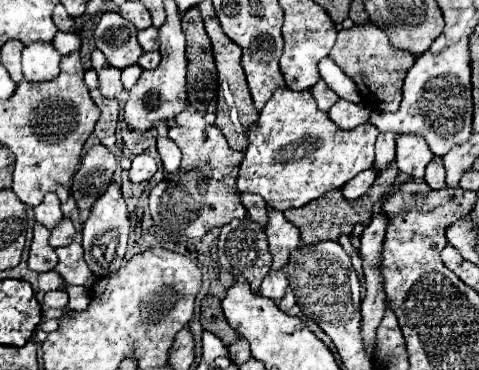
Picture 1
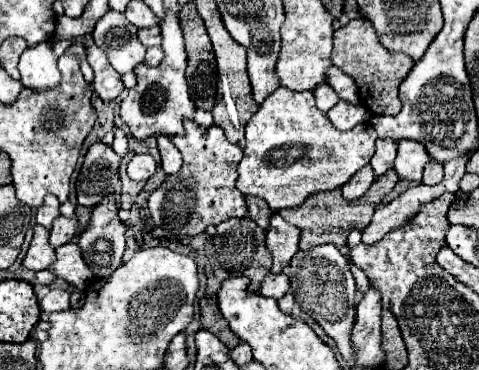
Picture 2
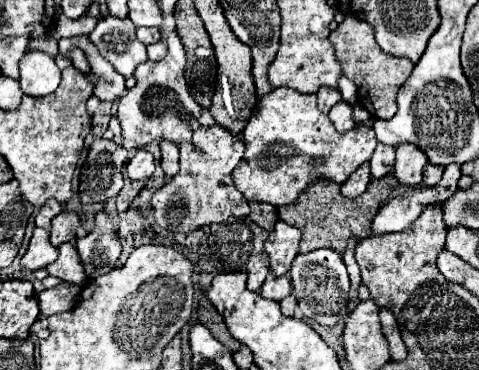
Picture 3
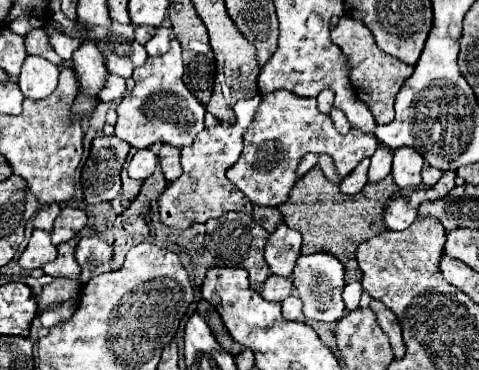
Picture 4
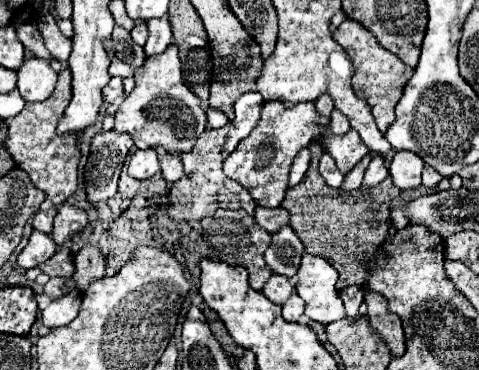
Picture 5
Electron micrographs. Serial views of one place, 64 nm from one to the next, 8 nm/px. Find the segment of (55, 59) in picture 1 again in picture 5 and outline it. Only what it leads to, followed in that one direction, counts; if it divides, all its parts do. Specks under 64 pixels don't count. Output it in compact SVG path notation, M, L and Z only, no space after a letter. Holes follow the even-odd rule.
M28 58L18 70L18 90L26 102L42 102L54 92L56 76L48 60Z

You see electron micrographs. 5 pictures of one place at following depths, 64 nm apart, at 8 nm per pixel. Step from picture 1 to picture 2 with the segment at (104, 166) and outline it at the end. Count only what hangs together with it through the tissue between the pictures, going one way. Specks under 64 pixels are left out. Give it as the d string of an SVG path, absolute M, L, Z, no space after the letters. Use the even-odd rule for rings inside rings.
M96 142L90 146L90 150L86 152L84 164L78 172L78 180L76 180L76 200L80 206L96 206L104 196L110 196L118 184L118 166L120 166L120 156L106 144Z

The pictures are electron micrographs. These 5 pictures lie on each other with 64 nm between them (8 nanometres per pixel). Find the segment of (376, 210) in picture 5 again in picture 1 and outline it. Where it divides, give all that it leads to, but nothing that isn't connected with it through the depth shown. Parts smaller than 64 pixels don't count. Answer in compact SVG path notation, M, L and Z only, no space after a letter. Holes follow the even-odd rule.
M390 162L386 170L378 172L374 184L370 186L370 190L364 196L360 196L356 200L346 200L342 190L332 190L332 192L326 192L324 196L320 196L320 200L314 200L312 204L306 204L304 208L284 212L284 216L286 216L286 220L290 220L300 230L306 244L314 244L314 242L320 242L320 240L338 240L340 234L350 234L356 224L366 226L372 220L374 204L386 196L388 188L392 188L396 176L398 176L396 162Z

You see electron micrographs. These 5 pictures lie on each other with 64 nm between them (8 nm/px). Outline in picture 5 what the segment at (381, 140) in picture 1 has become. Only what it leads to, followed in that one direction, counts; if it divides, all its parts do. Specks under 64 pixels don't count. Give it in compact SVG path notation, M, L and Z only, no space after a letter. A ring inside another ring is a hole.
M372 154L372 162L370 166L366 168L366 176L364 176L364 188L370 188L370 186L376 186L380 184L384 178L388 176L388 164L386 160L380 156L380 154Z

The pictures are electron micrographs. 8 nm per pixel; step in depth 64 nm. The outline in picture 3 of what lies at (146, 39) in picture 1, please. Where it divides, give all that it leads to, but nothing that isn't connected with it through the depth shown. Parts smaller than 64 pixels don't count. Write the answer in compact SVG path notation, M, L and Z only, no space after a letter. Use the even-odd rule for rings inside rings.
M138 28L136 34L138 34L138 40L142 44L146 44L146 46L160 40L160 30L158 28Z

